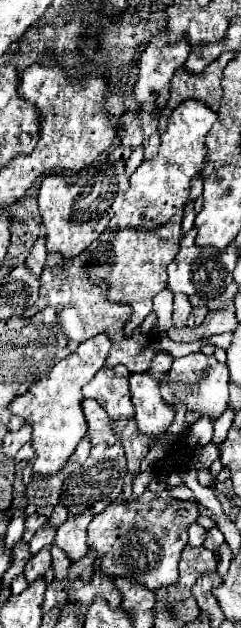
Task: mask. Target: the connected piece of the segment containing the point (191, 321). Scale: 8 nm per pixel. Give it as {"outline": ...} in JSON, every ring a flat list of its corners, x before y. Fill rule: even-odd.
{"outline":[[200,305,200,307,192,307,192,311,190,311,188,319,186,319,186,325,188,325,188,327,196,327,196,325,200,325,200,323,204,321,206,313,208,313,208,307,206,307,206,305]]}

